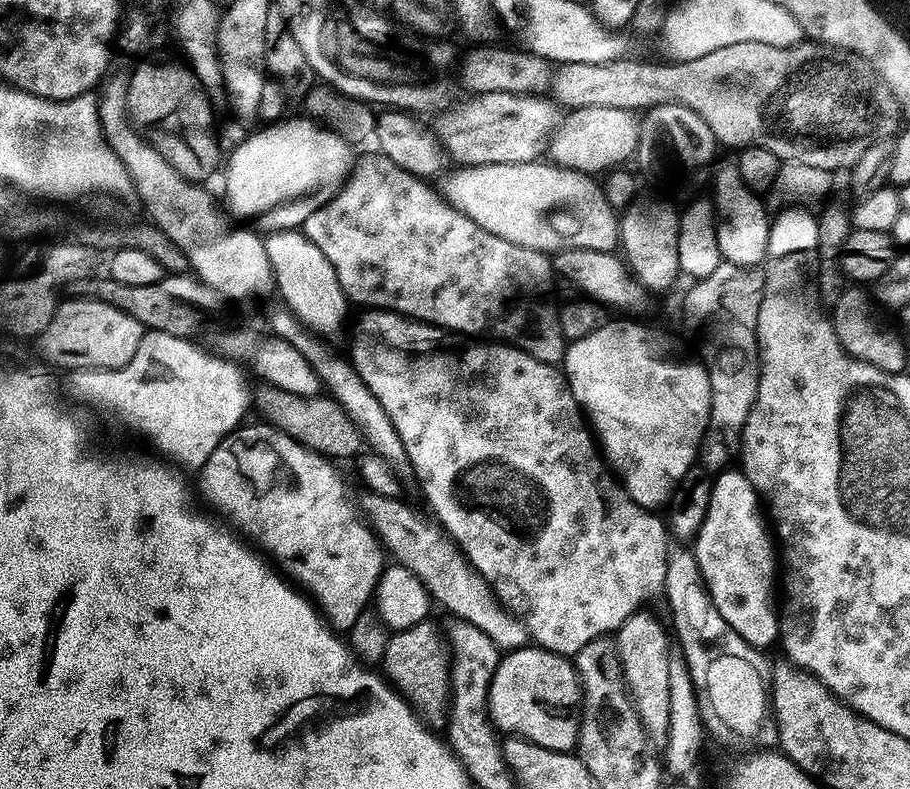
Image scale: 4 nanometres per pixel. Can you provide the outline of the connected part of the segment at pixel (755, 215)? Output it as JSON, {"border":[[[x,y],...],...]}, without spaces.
{"border":[[[734,166],[720,168],[716,172],[716,181],[712,188],[716,191],[714,199],[714,219],[718,246],[721,257],[732,264],[737,264],[737,269],[752,270],[765,263],[768,254],[768,229],[770,215],[764,209],[764,204],[757,193],[750,191],[746,182],[742,182],[740,171]]]}

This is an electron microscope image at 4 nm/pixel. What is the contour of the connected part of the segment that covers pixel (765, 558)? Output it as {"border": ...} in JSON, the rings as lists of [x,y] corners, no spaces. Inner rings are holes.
{"border":[[[736,476],[730,477],[728,484],[723,484],[718,478],[712,480],[710,506],[706,506],[706,518],[702,518],[701,528],[697,530],[690,549],[718,613],[753,648],[768,650],[772,643],[777,643],[780,635],[778,608],[772,605],[772,575],[775,572],[777,575],[778,560],[774,555],[774,540],[762,511],[762,501],[748,480]]]}

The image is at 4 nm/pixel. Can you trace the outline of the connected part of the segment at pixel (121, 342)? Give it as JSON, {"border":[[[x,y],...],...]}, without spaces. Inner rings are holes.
{"border":[[[95,298],[87,299],[65,299],[56,308],[54,318],[50,318],[50,326],[42,330],[34,347],[46,363],[56,368],[69,368],[72,374],[122,370],[122,366],[134,358],[134,350],[138,350],[138,342],[144,337],[146,329],[133,316],[113,304]]]}

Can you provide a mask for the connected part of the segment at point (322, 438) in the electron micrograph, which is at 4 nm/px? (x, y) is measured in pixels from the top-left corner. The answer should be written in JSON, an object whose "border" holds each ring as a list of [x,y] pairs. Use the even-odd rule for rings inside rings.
{"border":[[[266,383],[256,387],[252,394],[252,402],[254,410],[256,408],[259,414],[257,417],[263,423],[294,438],[299,444],[306,445],[321,456],[338,462],[346,458],[355,459],[363,451],[364,443],[360,431],[350,422],[349,416],[331,396],[326,394],[318,394],[314,397],[294,396],[288,391]]]}

